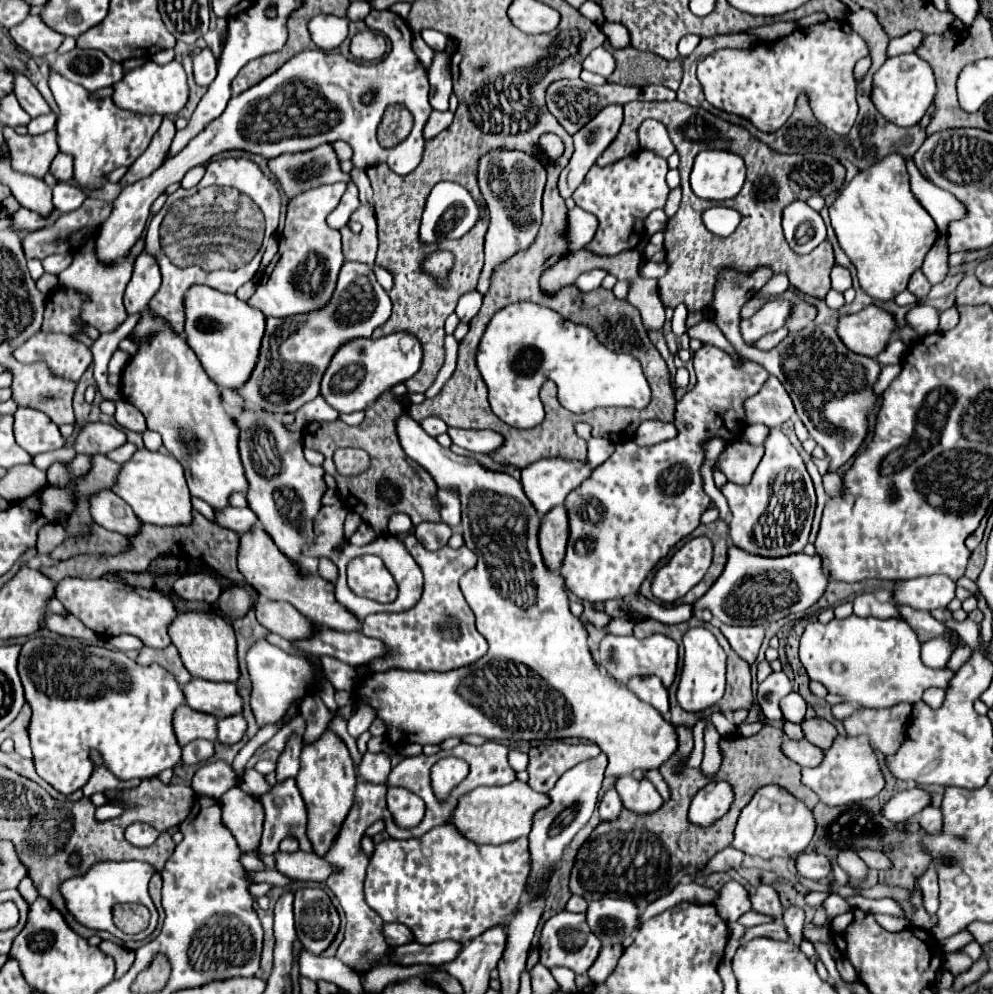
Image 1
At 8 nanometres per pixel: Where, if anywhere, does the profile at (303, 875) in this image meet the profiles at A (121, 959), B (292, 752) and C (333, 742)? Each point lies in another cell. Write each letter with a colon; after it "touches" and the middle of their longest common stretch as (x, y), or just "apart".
A: apart
B: apart
C: touches (318, 855)

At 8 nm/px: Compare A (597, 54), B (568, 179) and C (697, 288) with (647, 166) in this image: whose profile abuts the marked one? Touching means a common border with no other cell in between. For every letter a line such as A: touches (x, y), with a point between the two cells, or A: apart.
A: apart
B: touches (583, 180)
C: touches (615, 161)

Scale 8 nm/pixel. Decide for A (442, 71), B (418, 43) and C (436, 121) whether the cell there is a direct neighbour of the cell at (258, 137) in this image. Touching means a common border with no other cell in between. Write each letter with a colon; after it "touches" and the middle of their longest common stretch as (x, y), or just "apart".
A: touches (428, 91)
B: touches (417, 57)
C: touches (425, 124)

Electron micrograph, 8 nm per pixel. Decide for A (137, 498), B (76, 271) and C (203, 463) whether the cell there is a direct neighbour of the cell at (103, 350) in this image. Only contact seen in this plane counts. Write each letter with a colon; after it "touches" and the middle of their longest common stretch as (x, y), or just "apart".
A: apart
B: touches (116, 327)
C: touches (135, 324)

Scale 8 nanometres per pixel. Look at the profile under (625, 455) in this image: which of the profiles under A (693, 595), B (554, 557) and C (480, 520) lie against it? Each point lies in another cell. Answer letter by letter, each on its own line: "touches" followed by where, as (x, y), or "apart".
A: touches (692, 531)
B: touches (567, 536)
C: touches (563, 580)

